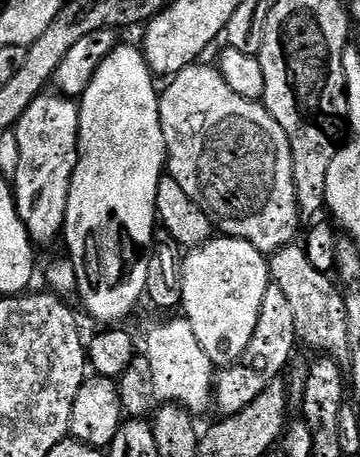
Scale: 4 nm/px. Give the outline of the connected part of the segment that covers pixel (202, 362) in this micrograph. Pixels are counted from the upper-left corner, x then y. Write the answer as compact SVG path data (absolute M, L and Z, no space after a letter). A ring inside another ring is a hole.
M178 318L155 327L143 350L153 371L156 401L181 404L195 416L200 416L212 407L215 396L215 366L207 354L203 353L188 320Z

